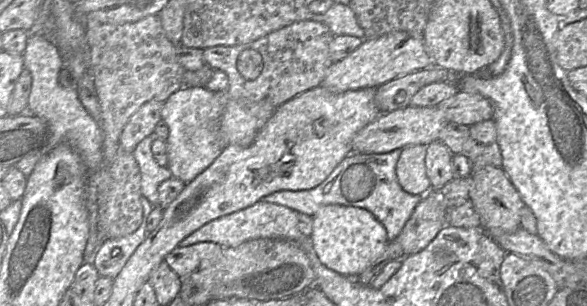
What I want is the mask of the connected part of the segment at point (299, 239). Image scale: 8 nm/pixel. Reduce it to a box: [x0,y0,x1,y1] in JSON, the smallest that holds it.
[179,201,318,257]

